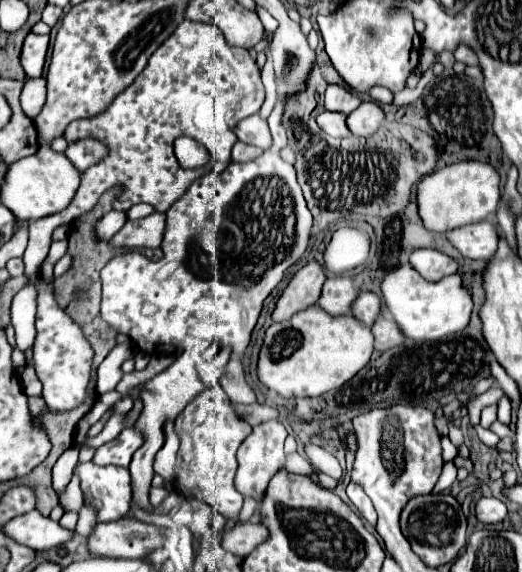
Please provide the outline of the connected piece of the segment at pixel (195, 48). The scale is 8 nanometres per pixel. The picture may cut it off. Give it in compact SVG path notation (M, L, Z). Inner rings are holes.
M183 21L183 25L179 25L179 29L151 55L151 59L149 59L147 67L141 71L141 75L125 91L121 91L105 111L97 113L95 117L77 119L65 129L67 141L95 137L95 139L103 141L105 145L109 145L109 155L99 165L93 165L91 169L87 169L83 173L83 185L79 187L75 201L71 201L71 205L67 209L63 209L63 213L55 213L51 217L43 217L43 219L31 223L29 245L23 255L25 273L35 273L41 267L43 259L49 253L51 235L53 235L55 227L59 227L63 223L73 223L81 215L93 211L93 207L99 203L101 195L107 189L111 189L113 185L125 187L123 195L113 203L113 209L117 209L117 211L129 211L137 203L149 203L155 207L155 211L165 213L173 205L175 199L183 197L187 187L191 187L195 179L203 177L203 173L197 173L191 169L187 171L177 163L175 153L173 153L173 141L177 137L187 133L187 137L203 143L211 153L211 163L207 165L207 171L209 173L223 171L231 163L231 147L237 141L237 137L233 133L235 125L241 119L257 113L263 103L263 97L265 97L265 91L263 91L261 77L259 77L259 67L251 59L247 49L227 45L223 33L219 33L219 29L215 29L215 25Z

